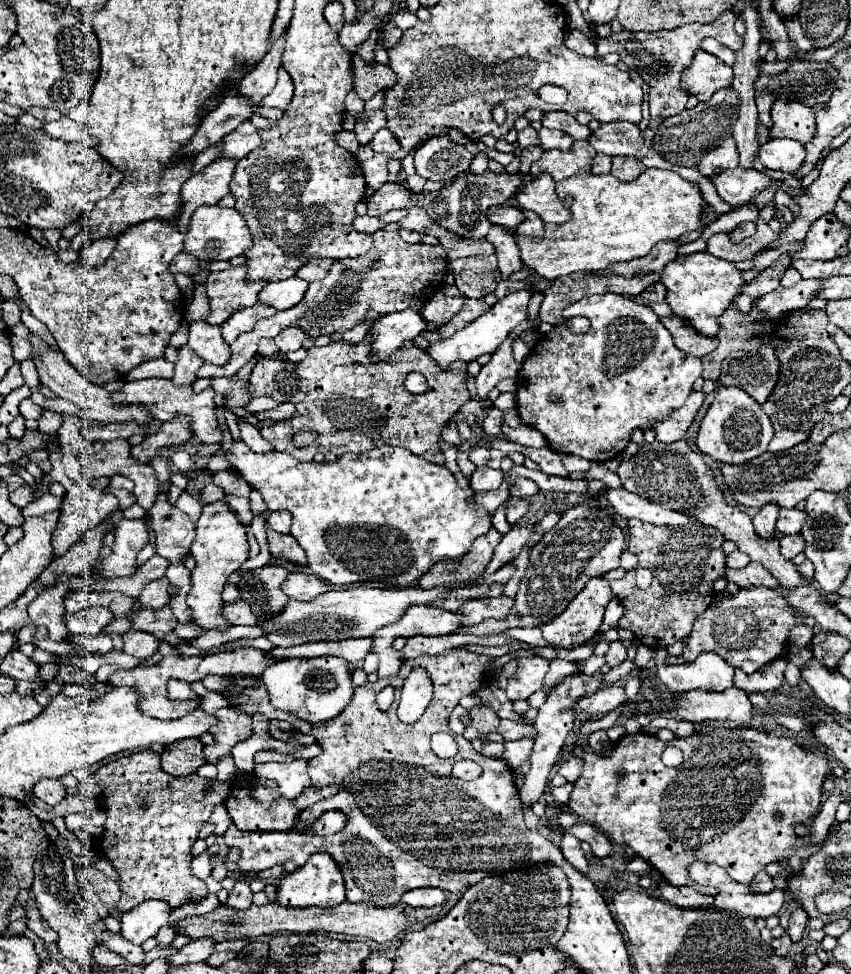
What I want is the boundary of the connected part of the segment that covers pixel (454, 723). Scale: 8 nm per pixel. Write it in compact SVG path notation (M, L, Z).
M456 707L452 713L450 713L450 717L448 717L448 727L450 727L450 731L452 733L464 733L464 729L466 729L466 725L464 725L464 717L466 717L468 713L466 713L466 709L464 707Z

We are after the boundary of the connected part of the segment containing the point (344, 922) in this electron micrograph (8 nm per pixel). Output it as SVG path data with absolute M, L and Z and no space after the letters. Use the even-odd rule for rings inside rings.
M342 901L338 907L306 907L306 909L288 909L278 903L268 905L252 905L244 911L230 909L226 905L220 905L218 909L202 915L202 917L190 917L180 921L174 929L182 935L190 935L192 939L200 937L214 937L216 941L230 941L230 939L256 939L260 935L278 933L278 931L290 931L290 933L312 933L312 931L324 931L324 933L346 933L352 937L368 937L376 943L386 943L400 935L402 931L408 931L414 923L424 921L429 917L436 917L440 914L442 906L431 909L408 907L404 903L392 905L392 907L374 907L368 903L348 903Z

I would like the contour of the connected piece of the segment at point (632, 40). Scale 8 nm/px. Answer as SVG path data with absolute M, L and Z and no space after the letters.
M726 11L718 21L710 23L710 25L682 25L672 31L658 31L658 33L620 31L620 33L610 33L608 37L596 41L600 57L616 51L620 55L620 59L632 71L636 71L644 79L644 83L650 85L650 101L648 101L650 103L650 123L644 131L644 141L648 145L652 145L652 139L654 139L662 119L668 119L670 115L676 115L686 107L688 93L680 89L680 77L682 77L682 71L690 67L692 55L698 51L698 43L706 37L714 37L720 43L724 43L726 47L730 47L732 51L738 51L742 47L742 37L738 37L734 31L734 21L736 21L734 13Z

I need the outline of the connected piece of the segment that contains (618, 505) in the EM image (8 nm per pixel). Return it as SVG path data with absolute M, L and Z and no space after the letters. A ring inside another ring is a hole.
M624 487L620 489L604 489L604 491L598 491L596 497L604 493L608 503L614 507L614 511L620 515L620 517L636 517L644 523L652 523L652 525L670 525L670 527L684 527L688 523L688 517L678 513L678 511L672 511L672 509L666 509L662 505L656 505L656 503L650 503L630 491L626 491Z

